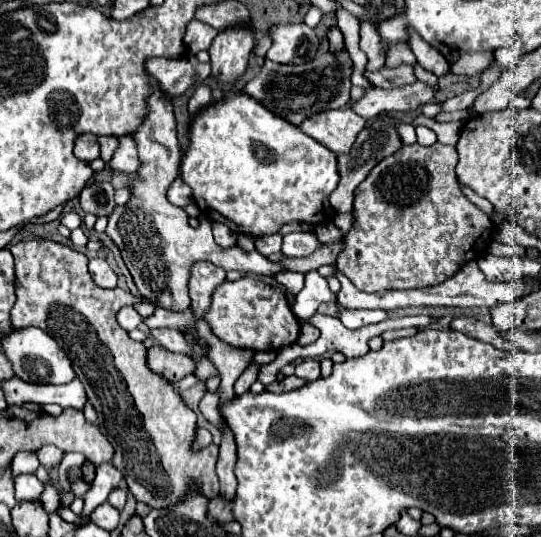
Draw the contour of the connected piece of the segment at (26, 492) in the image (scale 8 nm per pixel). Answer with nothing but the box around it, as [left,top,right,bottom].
[16,474,44,502]

